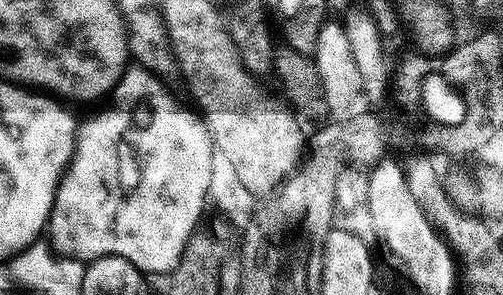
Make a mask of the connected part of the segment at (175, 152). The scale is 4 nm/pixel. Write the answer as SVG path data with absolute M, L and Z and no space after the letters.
M140 64L130 65L126 69L125 75L116 84L116 89L125 93L125 103L122 104L121 110L103 111L101 118L91 121L86 128L84 125L83 132L78 133L75 143L75 157L70 162L65 177L61 180L59 197L53 203L53 212L48 224L48 229L53 230L55 237L61 238L63 245L70 246L74 250L70 250L74 255L84 256L83 254L89 254L88 256L125 258L128 262L133 263L135 269L142 272L155 270L155 272L160 273L171 273L182 265L188 240L199 226L197 211L207 204L206 181L212 174L215 143L209 134L205 135L203 127L197 126L195 119L189 118L187 111L181 110L180 104L169 95L168 88L160 81L164 82L156 73L146 70L144 66Z

